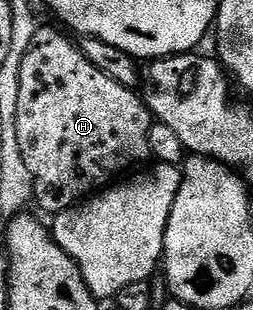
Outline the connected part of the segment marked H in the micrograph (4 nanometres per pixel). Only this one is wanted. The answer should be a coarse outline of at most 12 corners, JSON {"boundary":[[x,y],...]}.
{"boundary":[[39,26],[16,132],[68,210],[150,159],[150,110]]}

